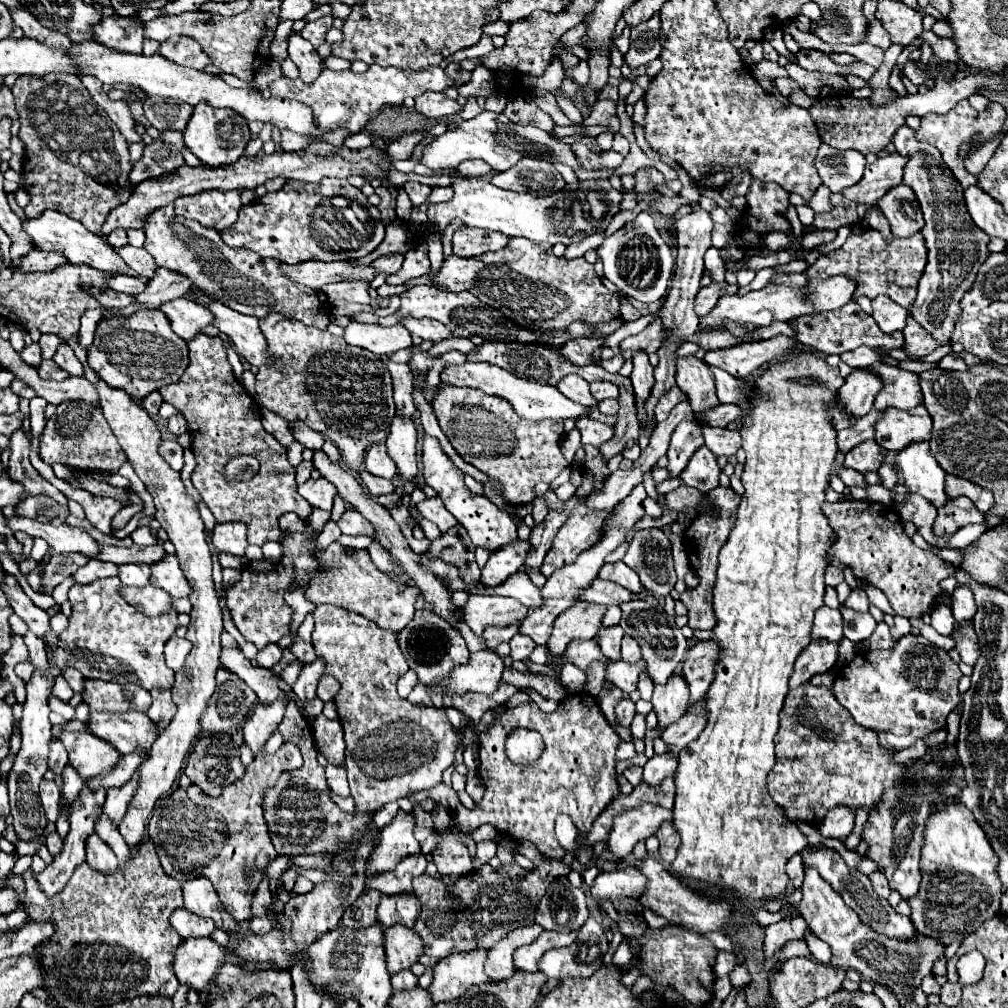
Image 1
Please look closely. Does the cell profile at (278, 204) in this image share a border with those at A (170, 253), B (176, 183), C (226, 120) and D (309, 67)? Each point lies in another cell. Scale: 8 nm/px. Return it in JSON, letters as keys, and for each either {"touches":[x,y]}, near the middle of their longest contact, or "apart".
{"A":{"touches":[247,249]},"B":{"touches":[298,180]},"C":"apart","D":"apart"}

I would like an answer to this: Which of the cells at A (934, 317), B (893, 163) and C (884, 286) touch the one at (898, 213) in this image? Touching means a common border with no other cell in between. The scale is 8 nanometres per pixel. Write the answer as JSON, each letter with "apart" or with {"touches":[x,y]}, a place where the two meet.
{"A":{"touches":[918,202]},"B":{"touches":[887,191]},"C":{"touches":[906,237]}}

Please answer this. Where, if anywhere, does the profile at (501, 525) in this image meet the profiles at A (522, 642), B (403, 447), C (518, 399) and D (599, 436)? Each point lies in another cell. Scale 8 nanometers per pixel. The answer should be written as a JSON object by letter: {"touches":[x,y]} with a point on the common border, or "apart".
{"A":"apart","B":{"touches":[419,468]},"C":"apart","D":"apart"}

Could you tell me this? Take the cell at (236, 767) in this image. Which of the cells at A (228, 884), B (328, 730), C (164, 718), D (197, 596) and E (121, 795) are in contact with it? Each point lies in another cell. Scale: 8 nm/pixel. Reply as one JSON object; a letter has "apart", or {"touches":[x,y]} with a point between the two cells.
{"A":{"touches":[222,788]},"B":"apart","C":"apart","D":{"touches":[189,751]},"E":"apart"}

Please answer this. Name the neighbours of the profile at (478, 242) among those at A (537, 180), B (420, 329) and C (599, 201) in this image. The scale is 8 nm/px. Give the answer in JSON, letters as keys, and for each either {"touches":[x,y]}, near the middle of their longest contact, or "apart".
{"A":"apart","B":"apart","C":{"touches":[488,229]}}

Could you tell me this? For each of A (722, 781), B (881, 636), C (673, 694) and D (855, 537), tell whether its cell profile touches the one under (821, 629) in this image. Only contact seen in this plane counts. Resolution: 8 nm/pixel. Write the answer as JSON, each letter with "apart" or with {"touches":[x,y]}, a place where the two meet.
{"A":{"touches":[812,622]},"B":"apart","C":"apart","D":"apart"}

